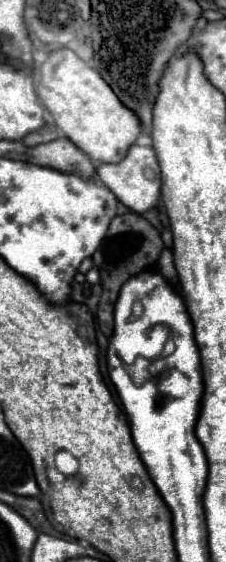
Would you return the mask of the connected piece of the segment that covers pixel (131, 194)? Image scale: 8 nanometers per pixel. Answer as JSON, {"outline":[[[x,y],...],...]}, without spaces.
{"outline":[[[133,145],[127,153],[127,157],[115,165],[99,165],[97,167],[97,177],[101,179],[103,185],[107,185],[115,197],[127,205],[129,209],[143,213],[149,211],[153,207],[157,207],[159,199],[161,199],[161,179],[159,179],[159,163],[155,157],[155,151],[151,147],[141,147],[141,145]]]}

